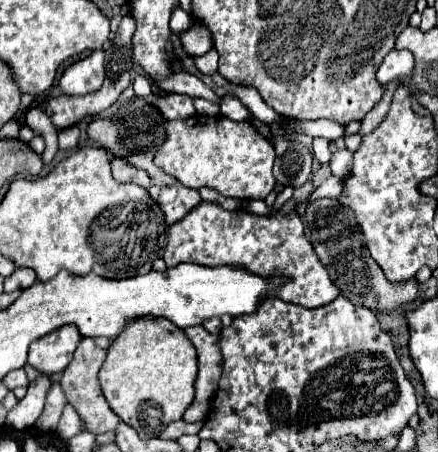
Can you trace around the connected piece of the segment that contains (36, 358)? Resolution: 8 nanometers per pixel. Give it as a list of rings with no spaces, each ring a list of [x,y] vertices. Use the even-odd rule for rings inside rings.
[[[63,325],[53,333],[31,343],[29,365],[43,375],[61,373],[73,359],[73,353],[79,341],[81,341],[81,335],[75,329],[75,325]]]

